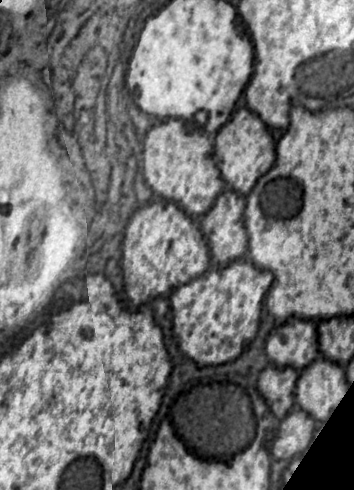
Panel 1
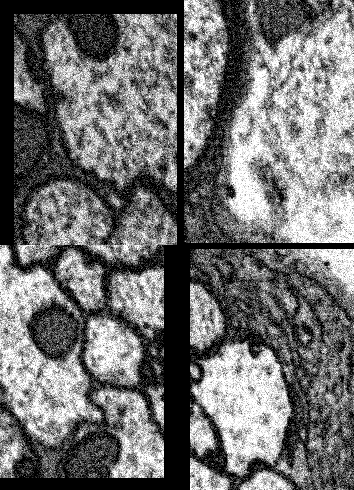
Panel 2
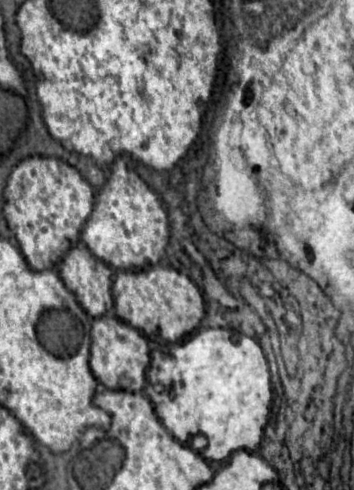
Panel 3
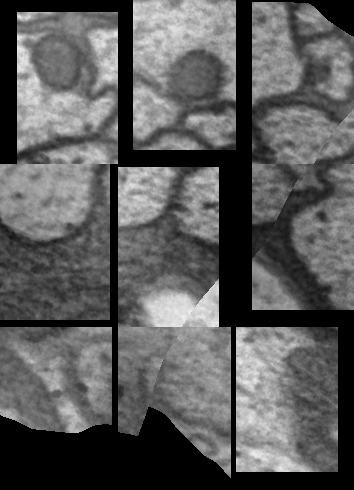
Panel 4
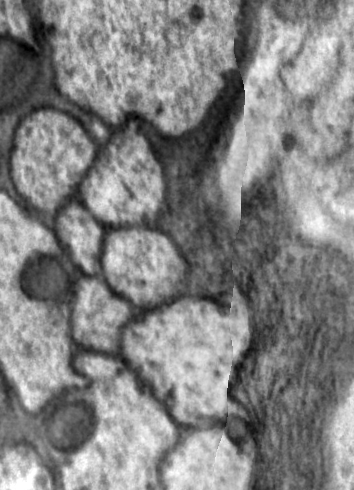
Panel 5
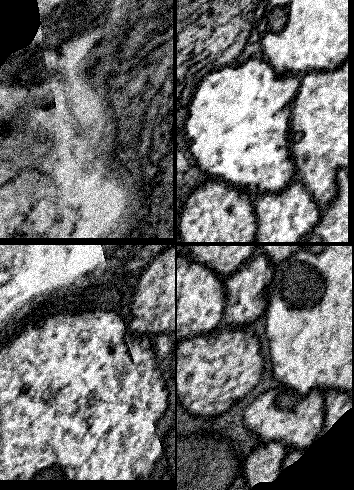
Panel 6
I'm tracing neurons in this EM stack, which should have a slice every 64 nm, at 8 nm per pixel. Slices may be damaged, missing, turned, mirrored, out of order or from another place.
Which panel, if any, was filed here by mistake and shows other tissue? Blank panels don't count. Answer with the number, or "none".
none

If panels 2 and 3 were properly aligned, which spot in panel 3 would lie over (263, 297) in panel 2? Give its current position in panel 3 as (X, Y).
(247, 287)

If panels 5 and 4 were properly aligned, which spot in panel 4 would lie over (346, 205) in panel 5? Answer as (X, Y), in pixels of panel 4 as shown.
(89, 359)

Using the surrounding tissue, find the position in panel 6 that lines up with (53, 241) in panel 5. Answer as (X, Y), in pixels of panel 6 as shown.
(271, 303)

